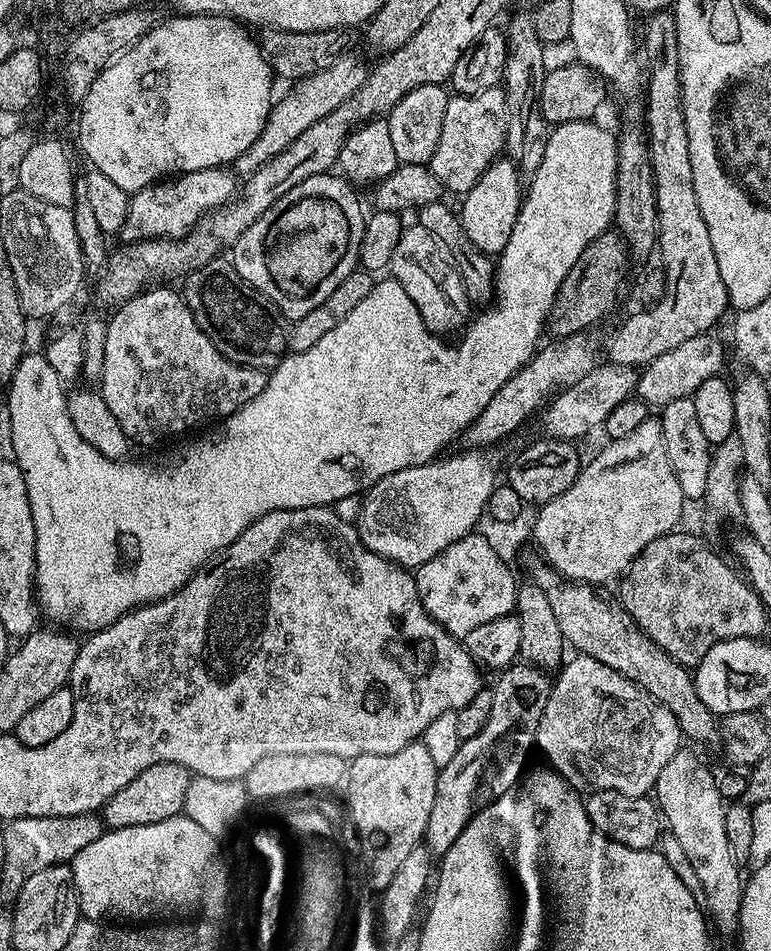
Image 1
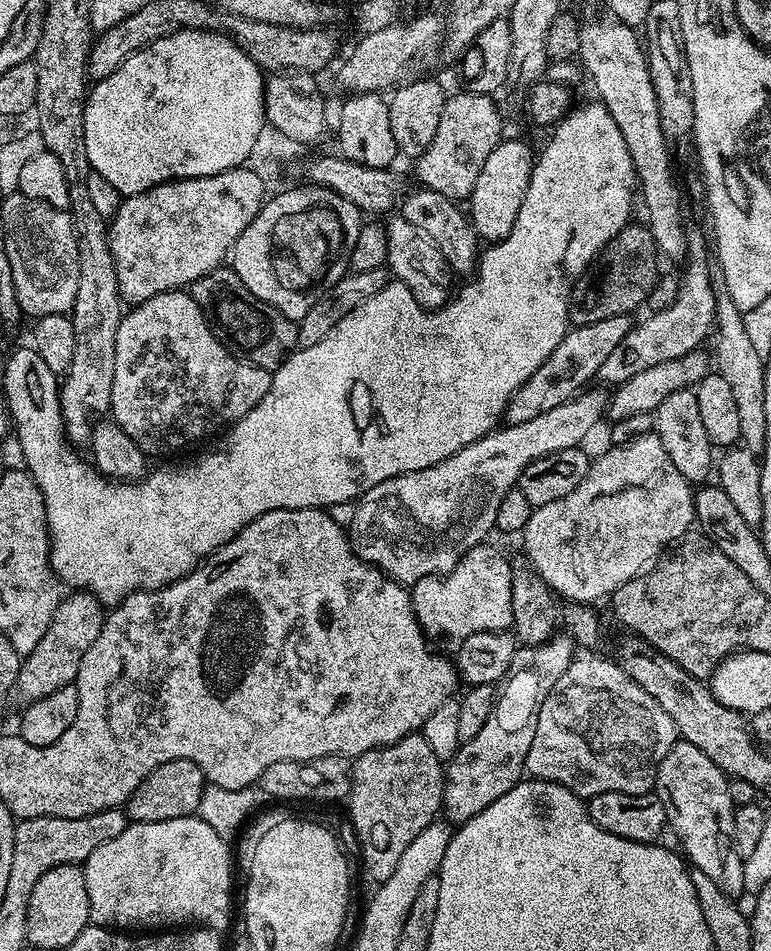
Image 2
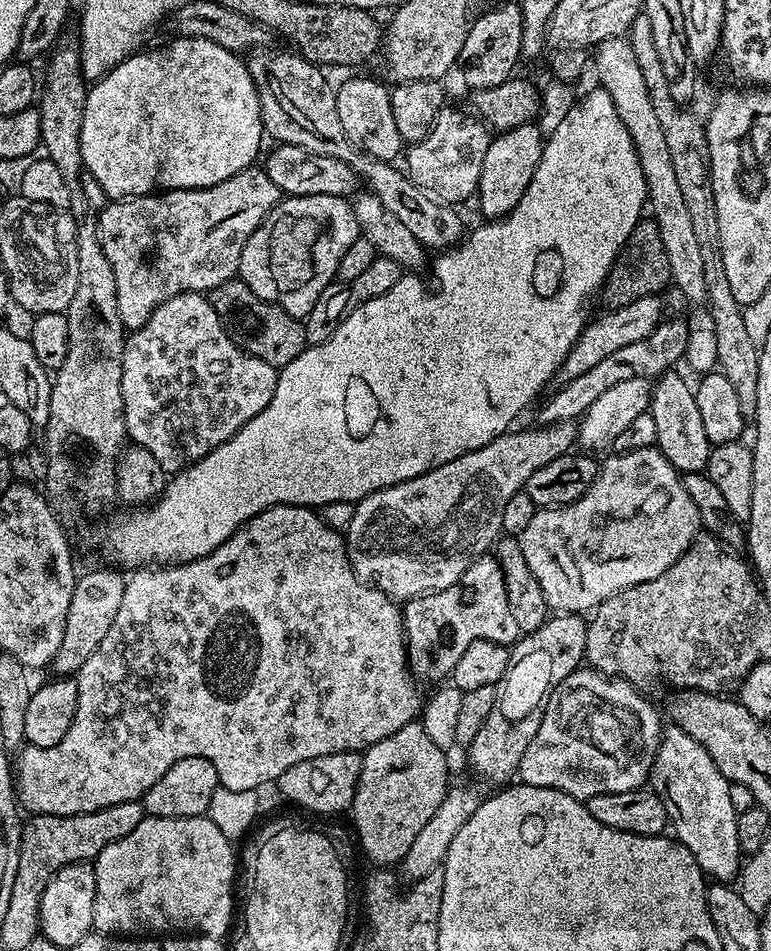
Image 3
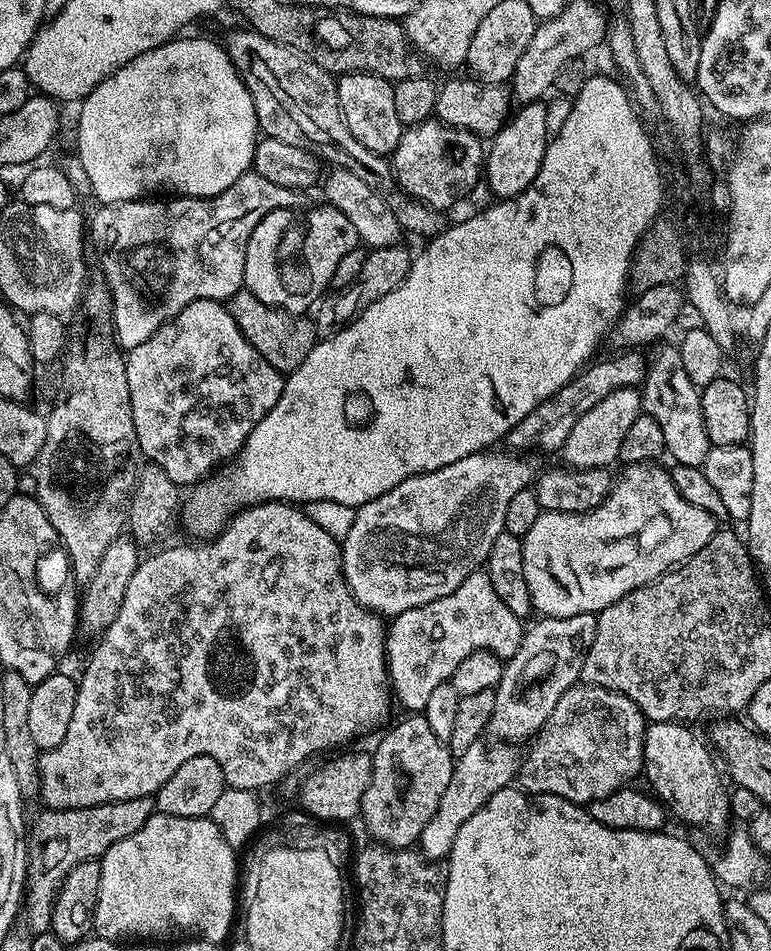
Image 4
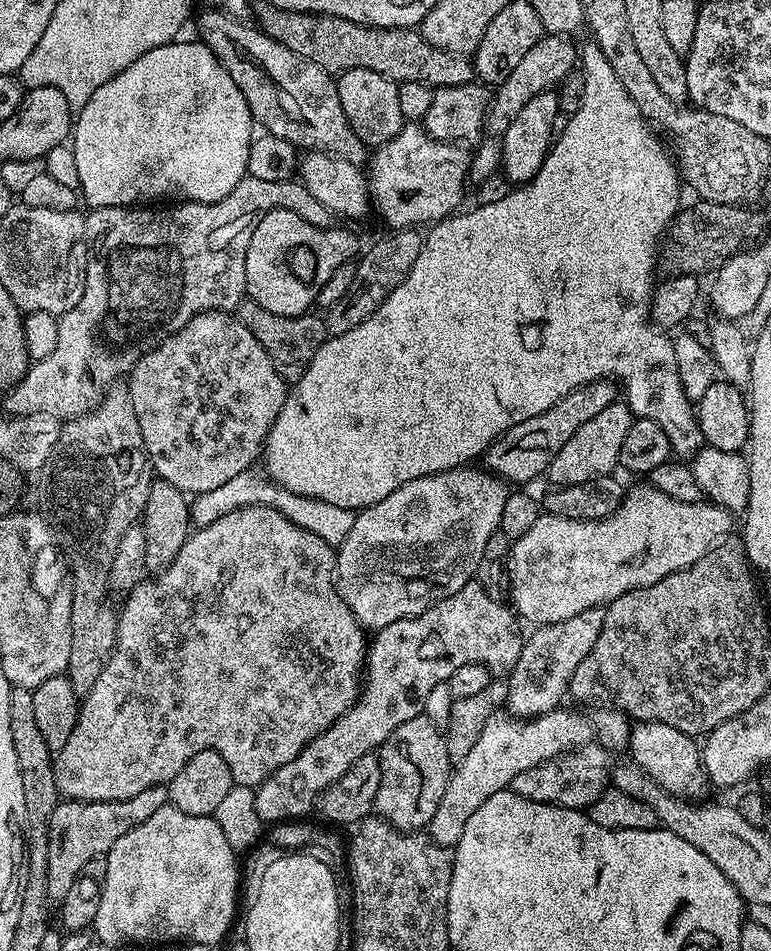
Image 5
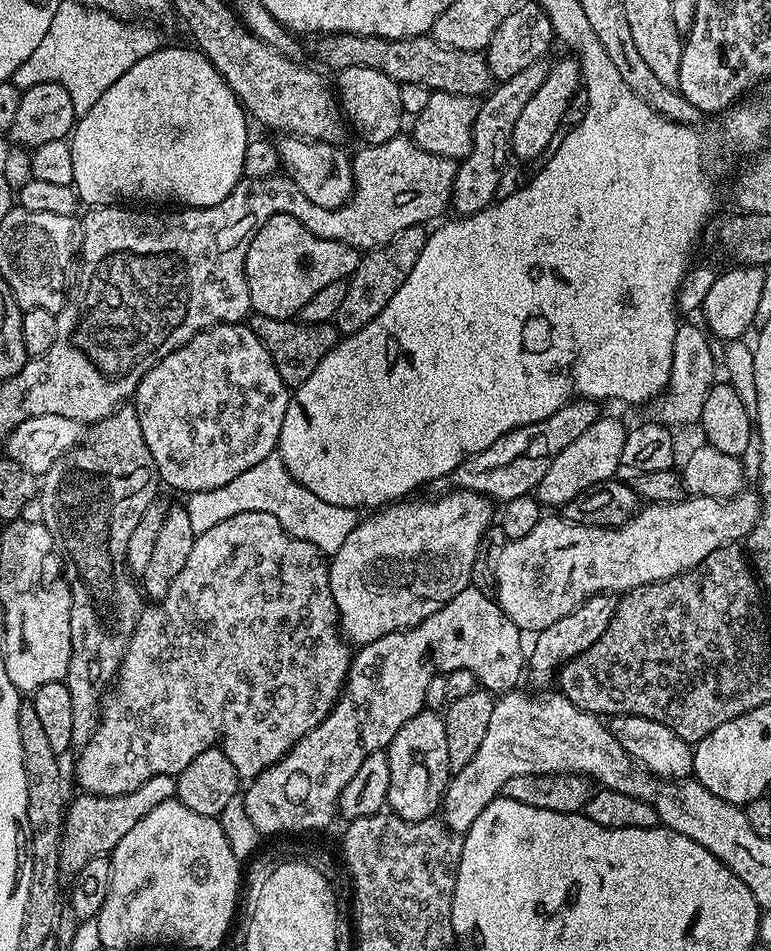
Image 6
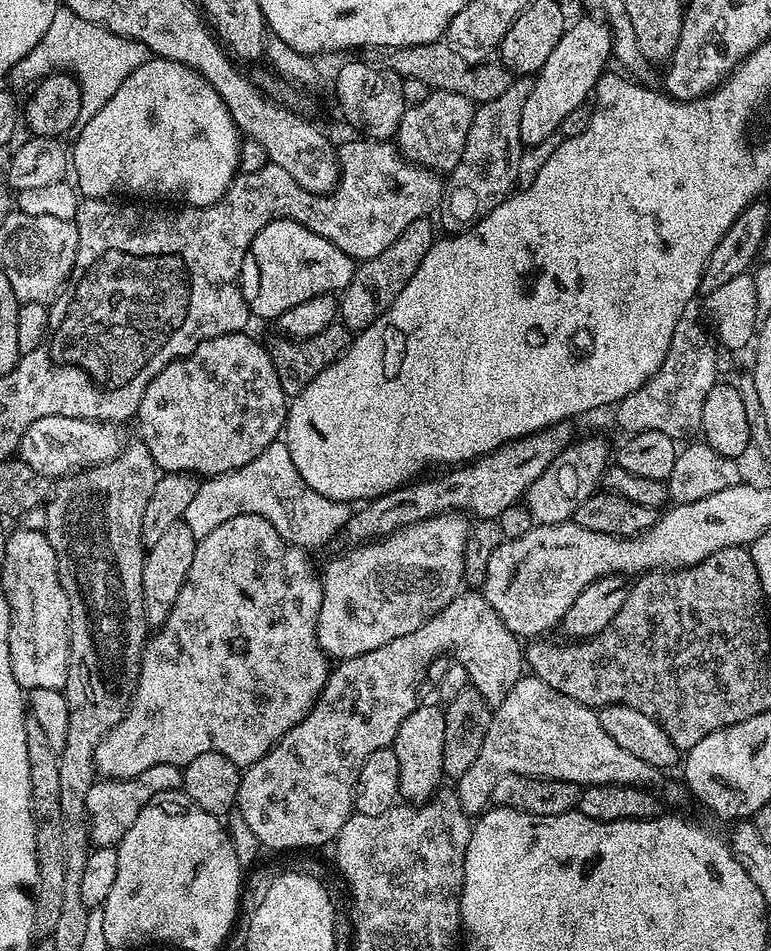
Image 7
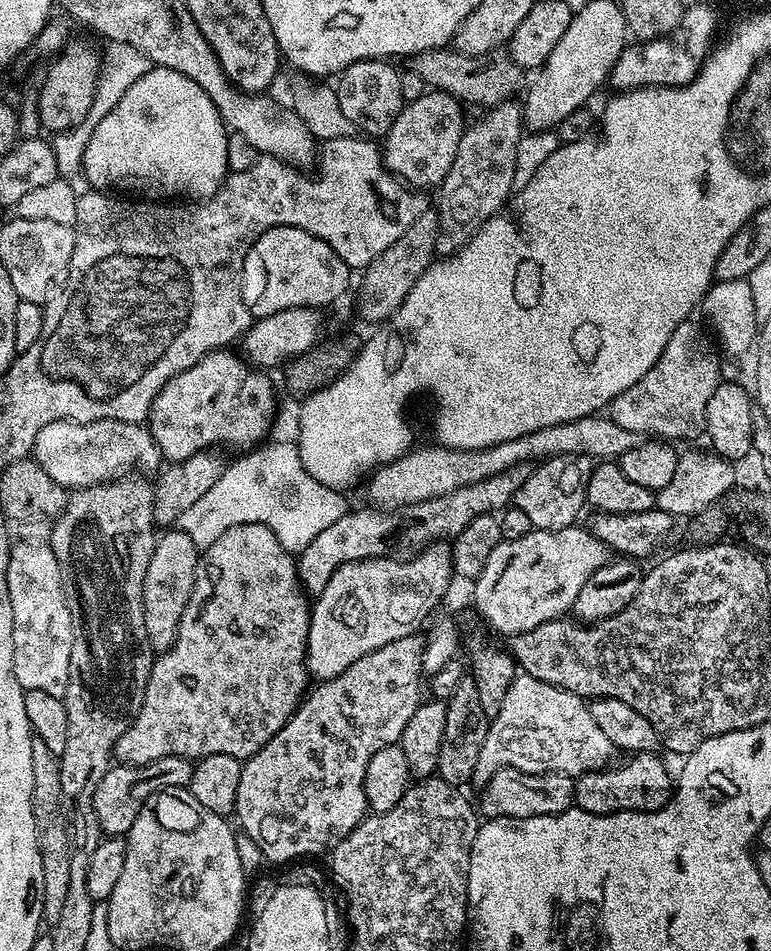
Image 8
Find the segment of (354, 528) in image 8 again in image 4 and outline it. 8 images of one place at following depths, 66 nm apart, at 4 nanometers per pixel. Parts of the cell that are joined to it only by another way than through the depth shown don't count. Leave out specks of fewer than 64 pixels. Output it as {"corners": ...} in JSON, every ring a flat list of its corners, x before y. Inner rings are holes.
{"corners":[[624,350,616,354,620,356,589,363,569,384,562,386,562,390,546,398,546,402,534,406,534,410,530,410,530,414,526,414,526,418,522,418,522,422,518,422,518,426,508,432,507,447,516,454,532,454,528,452,536,451,559,453,566,438,570,438,570,430,574,430,574,422,578,422,578,418,582,418,586,410,598,406,598,402,602,402,602,398,606,398,608,394,614,394,614,390,643,385,646,360,640,354,636,350]]}

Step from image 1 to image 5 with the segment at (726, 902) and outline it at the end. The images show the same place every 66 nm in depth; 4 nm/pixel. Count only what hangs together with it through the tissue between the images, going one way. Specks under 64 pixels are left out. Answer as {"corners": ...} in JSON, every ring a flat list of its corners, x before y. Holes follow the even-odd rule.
{"corners":[[649,720,633,723,626,748,627,751,632,751,631,763,646,770,646,774,650,774,650,778,654,778,654,782,658,782,658,786,662,786,662,790,672,796,696,802,710,788,708,774,704,770,701,745,693,737,682,734,682,730,674,730,674,726]]}

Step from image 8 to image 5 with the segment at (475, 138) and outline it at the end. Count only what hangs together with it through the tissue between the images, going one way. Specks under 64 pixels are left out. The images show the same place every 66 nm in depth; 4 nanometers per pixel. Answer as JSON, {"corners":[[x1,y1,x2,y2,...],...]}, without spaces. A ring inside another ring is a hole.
{"corners":[[564,34,541,36,533,49,522,58,522,62,518,62,518,66,510,73,510,78,506,78,506,82,502,82,495,89,490,100,490,111,486,117,486,128,489,133,493,132,496,137,492,137,491,134,485,135,475,151,471,153,472,170,470,176,473,181,488,180,495,172,497,175,498,169,501,167,500,140,497,138,503,137,510,122,514,122,514,117,522,111,522,106,526,106,526,102,530,102,530,98,534,98,534,94,542,94,555,89,560,81,566,79,577,67,577,45,572,45,568,40,571,39]]}

